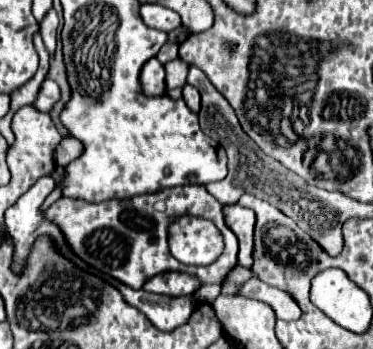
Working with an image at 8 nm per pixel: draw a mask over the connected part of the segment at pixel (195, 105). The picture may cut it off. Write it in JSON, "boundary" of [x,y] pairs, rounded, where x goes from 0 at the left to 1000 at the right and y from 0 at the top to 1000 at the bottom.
{"boundary":[[[493,244],[493,289],[509,307],[509,318],[531,324],[536,318],[536,266],[515,244]]]}

